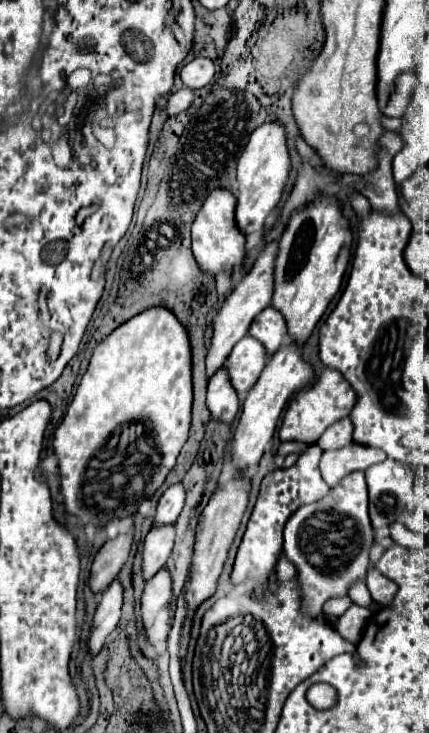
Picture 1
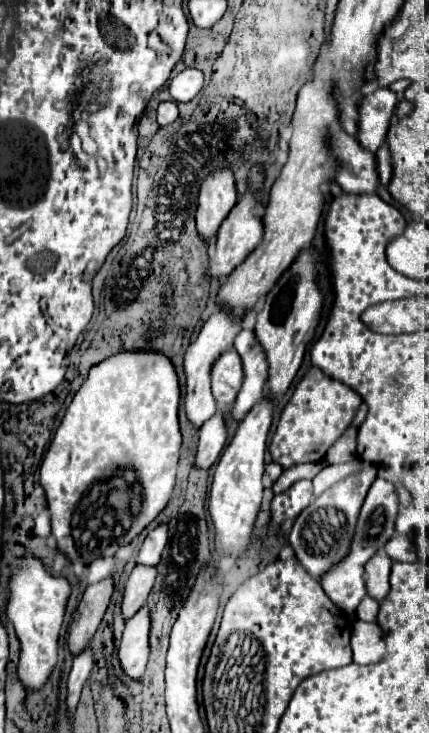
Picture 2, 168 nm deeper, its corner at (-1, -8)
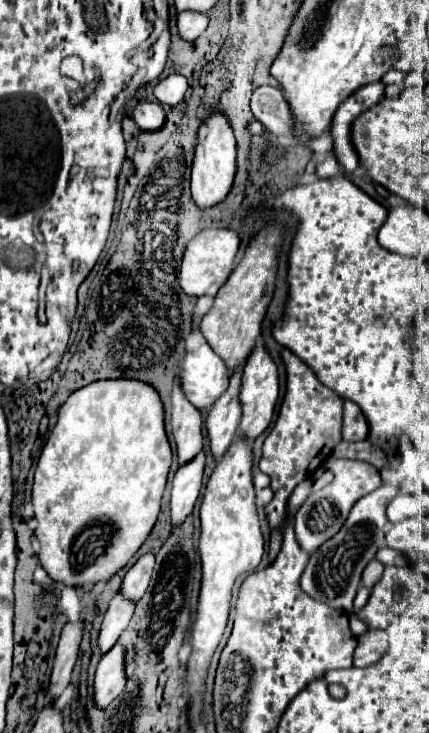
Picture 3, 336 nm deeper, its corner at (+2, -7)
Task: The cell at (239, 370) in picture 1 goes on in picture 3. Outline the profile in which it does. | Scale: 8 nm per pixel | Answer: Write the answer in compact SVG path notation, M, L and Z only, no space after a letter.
M203 343L185 355L181 363L181 383L187 399L205 416L213 401L229 387L229 369L225 369L225 361Z

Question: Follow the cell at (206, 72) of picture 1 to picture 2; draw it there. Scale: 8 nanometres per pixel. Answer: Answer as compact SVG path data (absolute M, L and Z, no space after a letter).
M186 68L172 78L168 92L174 102L190 102L202 90L202 84L204 84L204 74L200 70Z

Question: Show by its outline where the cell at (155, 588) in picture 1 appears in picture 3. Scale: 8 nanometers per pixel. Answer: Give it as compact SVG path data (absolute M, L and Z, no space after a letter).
M115 643L103 655L95 673L95 703L107 707L125 691L125 647Z

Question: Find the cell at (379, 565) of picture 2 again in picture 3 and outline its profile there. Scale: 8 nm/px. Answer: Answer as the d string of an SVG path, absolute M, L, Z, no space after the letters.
M373 559L367 567L365 567L365 571L363 571L363 585L365 587L373 587L379 579L381 579L381 573L383 573L383 569L385 569L385 565L381 563L381 561L377 561L377 559Z

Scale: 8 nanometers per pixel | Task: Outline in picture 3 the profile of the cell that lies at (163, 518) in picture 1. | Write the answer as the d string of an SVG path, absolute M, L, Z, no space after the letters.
M145 553L145 555L141 555L135 561L135 565L129 567L129 571L123 577L123 585L121 585L121 591L129 599L139 601L143 597L145 589L149 587L149 579L151 579L153 565L155 565L155 555L153 553Z

